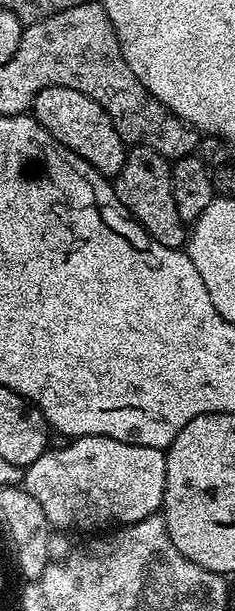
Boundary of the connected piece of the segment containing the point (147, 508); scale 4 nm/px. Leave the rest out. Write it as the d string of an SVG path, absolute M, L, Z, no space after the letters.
M77 437L61 450L48 448L32 465L26 466L21 485L29 495L33 495L33 499L37 499L37 503L41 503L41 511L45 511L47 524L52 530L103 531L156 516L163 507L166 474L167 454L162 449L125 443L112 437Z

